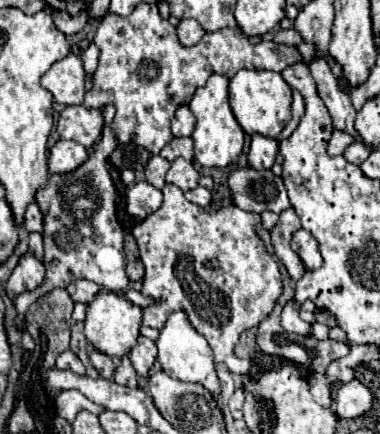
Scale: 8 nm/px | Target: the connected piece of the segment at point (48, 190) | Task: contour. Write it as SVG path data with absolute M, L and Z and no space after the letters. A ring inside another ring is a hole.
M104 126L100 140L88 154L88 160L72 172L50 174L48 182L36 192L36 202L44 214L44 282L16 296L18 326L24 330L24 314L30 302L54 288L66 288L70 282L86 278L110 292L124 292L130 284L126 276L126 256L122 250L124 230L116 218L116 188L108 172L108 156L114 152L116 142L110 126Z

